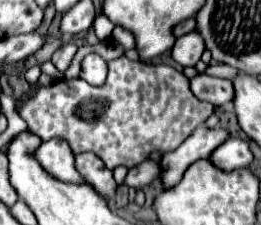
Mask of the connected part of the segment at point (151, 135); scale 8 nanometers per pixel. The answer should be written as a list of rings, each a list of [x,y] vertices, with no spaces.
[[[120,57],[108,63],[108,79],[102,87],[94,87],[84,79],[58,79],[48,87],[36,91],[34,99],[30,99],[20,109],[20,117],[28,123],[28,131],[38,135],[42,141],[52,137],[68,141],[74,155],[92,151],[96,153],[108,169],[118,165],[134,167],[148,159],[152,151],[174,151],[198,125],[202,125],[214,113],[212,103],[202,103],[194,99],[190,91],[188,77],[176,71],[170,65],[150,65],[140,61],[130,61],[128,57]]]

